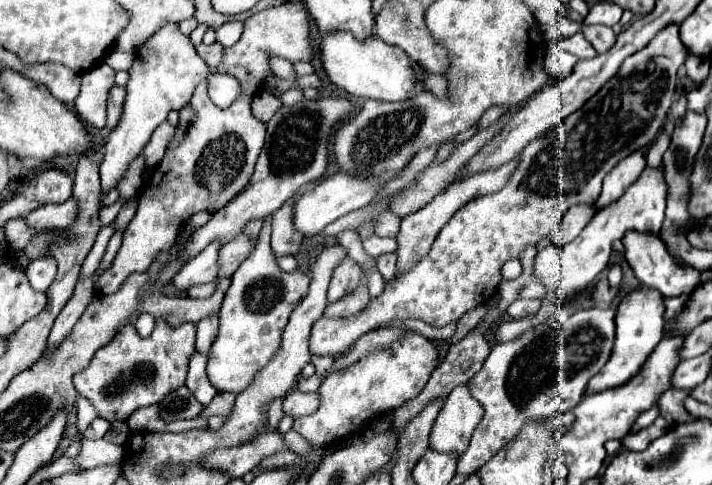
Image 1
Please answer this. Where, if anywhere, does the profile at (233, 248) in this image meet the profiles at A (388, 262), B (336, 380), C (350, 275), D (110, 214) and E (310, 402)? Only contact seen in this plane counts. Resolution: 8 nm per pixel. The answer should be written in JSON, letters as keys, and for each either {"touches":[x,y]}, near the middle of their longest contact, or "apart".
{"A":"apart","B":"apart","C":"apart","D":"apart","E":"apart"}

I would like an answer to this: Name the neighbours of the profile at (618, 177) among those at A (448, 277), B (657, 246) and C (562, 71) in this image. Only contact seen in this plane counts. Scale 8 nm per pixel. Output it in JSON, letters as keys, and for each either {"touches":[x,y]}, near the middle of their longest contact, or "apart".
{"A":{"touches":[612,168]},"B":"apart","C":"apart"}

